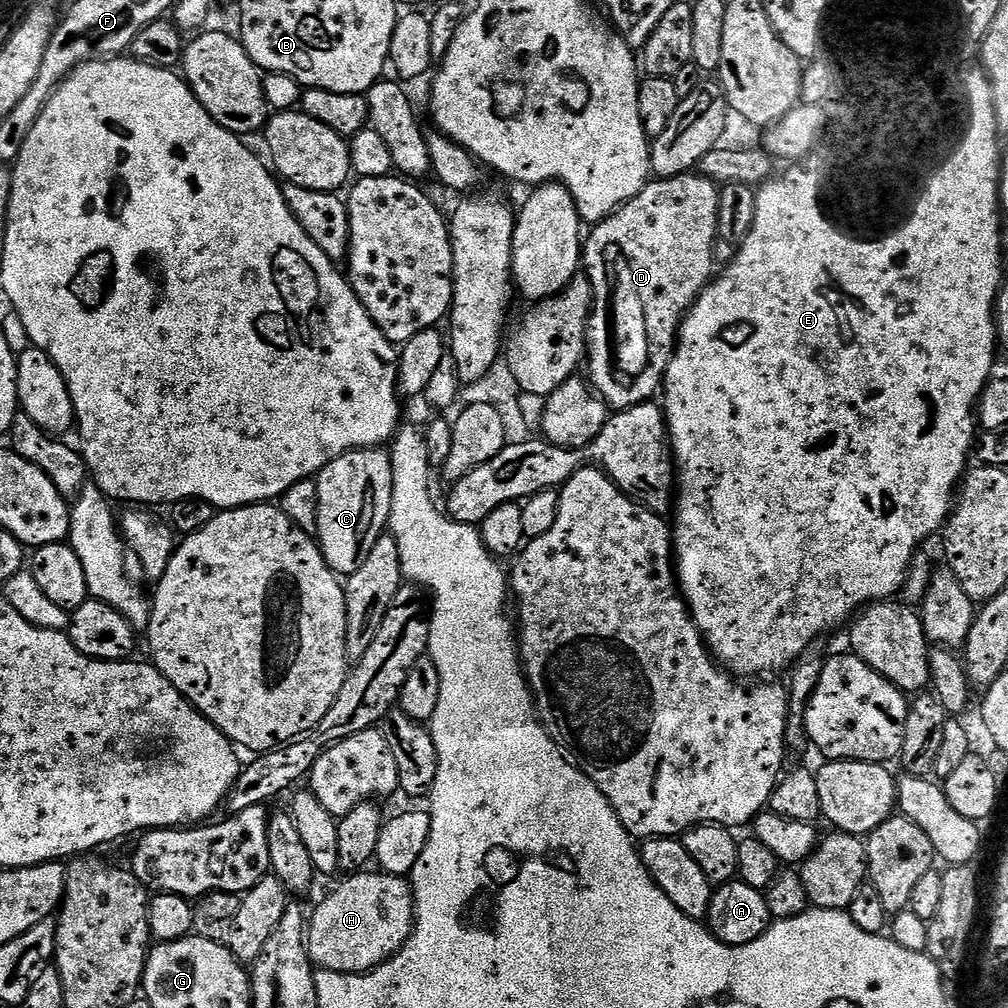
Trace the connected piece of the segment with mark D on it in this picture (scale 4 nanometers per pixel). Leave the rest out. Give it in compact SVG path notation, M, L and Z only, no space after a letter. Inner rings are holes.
M699 174L656 178L645 184L633 200L595 225L589 236L587 233L582 260L585 265L596 265L586 272L594 297L587 326L586 376L609 409L649 403L655 397L652 395L661 391L666 370L676 355L680 326L718 268L715 244L720 191L717 184Z

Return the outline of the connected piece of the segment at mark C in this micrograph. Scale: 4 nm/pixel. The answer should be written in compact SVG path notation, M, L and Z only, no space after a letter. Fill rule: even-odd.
M361 448L332 460L318 474L318 522L315 539L326 566L347 578L366 562L374 542L385 535L392 497L392 458L387 451Z

